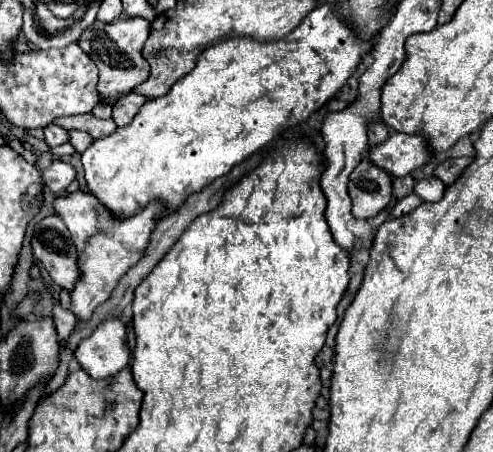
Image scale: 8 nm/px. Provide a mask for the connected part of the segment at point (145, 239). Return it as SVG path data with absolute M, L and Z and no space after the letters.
M87 191L61 195L55 199L53 207L55 207L55 213L67 225L71 233L71 241L75 243L75 249L77 249L79 281L71 291L69 309L77 317L77 321L87 321L93 315L93 311L109 299L111 291L115 289L119 279L127 273L127 269L133 267L133 263L137 263L143 257L145 247L149 243L149 235L155 229L155 213L159 213L161 207L157 203L151 203L151 207L147 207L145 211L125 221L117 221Z

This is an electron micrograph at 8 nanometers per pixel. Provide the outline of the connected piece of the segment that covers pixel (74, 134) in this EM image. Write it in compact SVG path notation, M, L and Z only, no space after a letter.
M69 129L69 143L77 149L77 153L83 153L89 147L91 141L93 141L91 135L87 135L83 131L77 131L77 129Z

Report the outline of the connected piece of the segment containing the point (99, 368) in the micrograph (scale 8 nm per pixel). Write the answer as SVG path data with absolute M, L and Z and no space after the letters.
M121 319L103 321L75 351L77 361L93 379L105 379L119 373L127 367L129 355L127 327Z

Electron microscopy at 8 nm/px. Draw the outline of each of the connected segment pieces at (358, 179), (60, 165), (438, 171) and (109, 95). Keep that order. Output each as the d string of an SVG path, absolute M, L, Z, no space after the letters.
M363 159L349 175L349 197L357 219L375 217L391 201L391 177Z
M53 161L43 171L43 185L49 187L53 193L61 193L67 189L67 185L75 179L75 169L69 163Z
M471 157L445 159L445 161L441 161L441 163L435 167L433 175L435 175L437 179L441 179L445 185L451 185L451 183L455 183L455 179L463 173L463 169L465 169L471 161L473 161Z
M125 19L103 23L95 21L83 35L79 37L79 47L91 57L91 61L99 67L99 97L105 103L115 103L123 95L127 95L133 87L143 83L149 75L149 63L141 55L141 47L149 37L149 23L145 19Z

